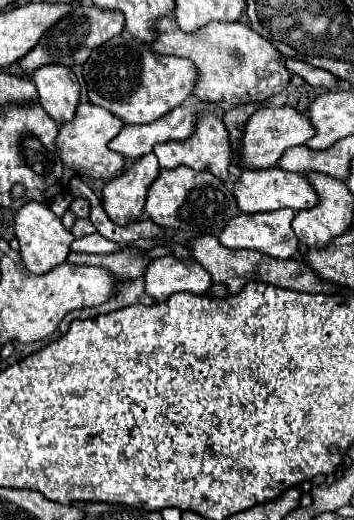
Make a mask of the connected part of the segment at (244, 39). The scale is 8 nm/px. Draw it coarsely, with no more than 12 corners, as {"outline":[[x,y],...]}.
{"outline":[[159,20],[149,50],[189,58],[193,94],[265,102],[291,82],[285,56],[249,24],[185,34]]}

